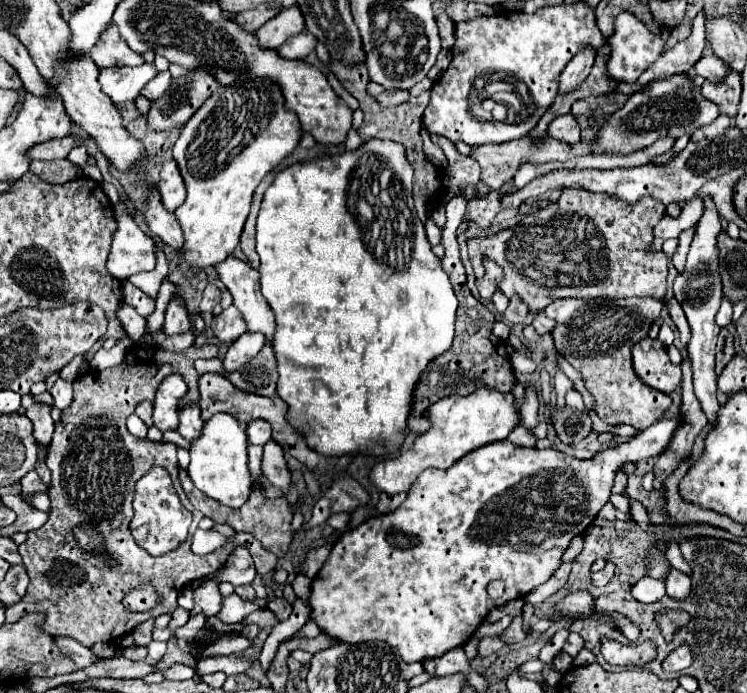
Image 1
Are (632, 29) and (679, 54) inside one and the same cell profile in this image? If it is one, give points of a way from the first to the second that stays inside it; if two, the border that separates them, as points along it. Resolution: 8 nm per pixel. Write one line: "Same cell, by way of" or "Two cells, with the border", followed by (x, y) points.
Two cells, with the border (619, 82), (634, 83), (637, 81), (640, 75), (647, 71), (648, 67), (653, 65), (667, 48)

